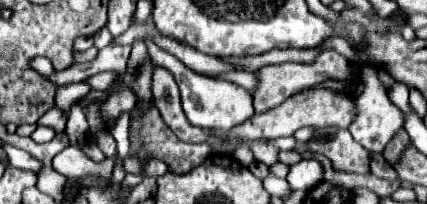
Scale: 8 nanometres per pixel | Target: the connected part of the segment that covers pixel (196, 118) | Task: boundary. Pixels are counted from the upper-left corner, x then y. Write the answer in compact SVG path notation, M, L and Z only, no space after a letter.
M152 40L145 42L149 48L149 56L159 64L165 66L167 70L173 72L179 90L181 90L181 104L183 104L183 112L187 116L187 120L193 126L199 126L203 130L215 130L215 132L227 132L237 124L243 124L247 118L253 116L253 98L249 94L249 90L231 84L231 82L223 82L223 80L211 80L207 76L195 74L193 70L189 70L187 66L183 66L177 58L173 58L171 54L165 54L163 50L159 50Z

